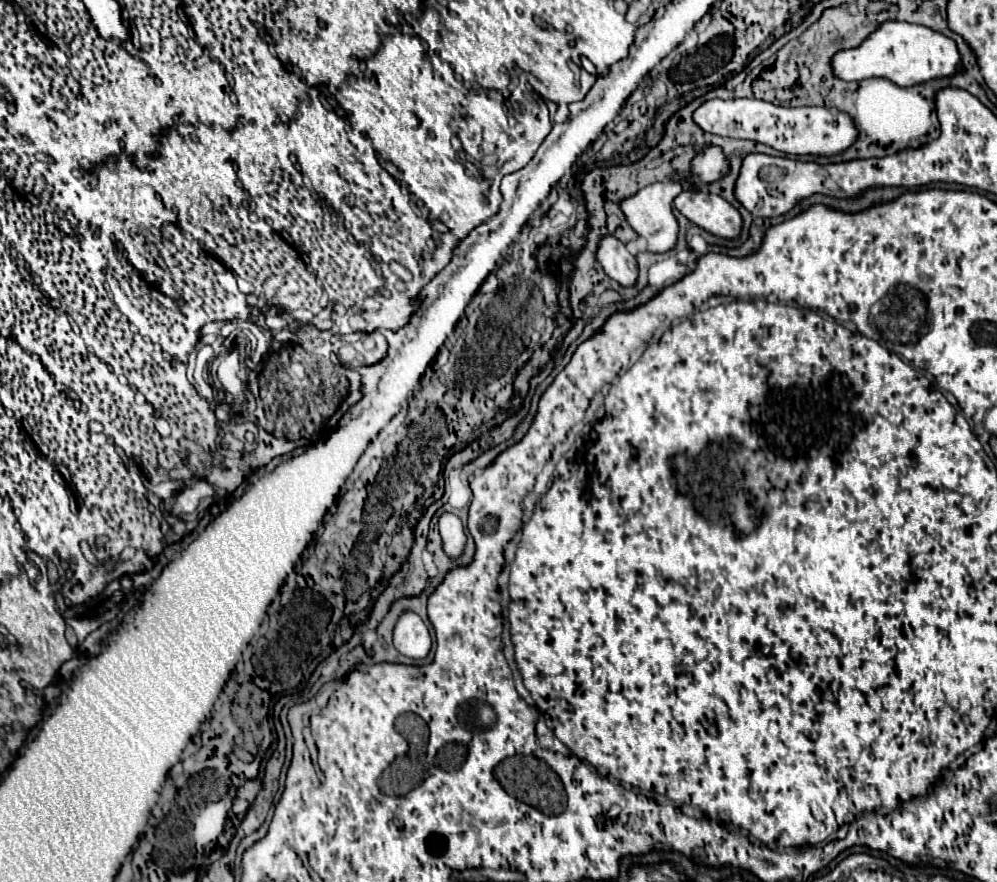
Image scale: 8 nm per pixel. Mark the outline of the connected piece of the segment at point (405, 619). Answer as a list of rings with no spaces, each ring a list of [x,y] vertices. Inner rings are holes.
[[[405,610],[399,616],[393,630],[393,644],[401,654],[415,660],[425,658],[429,654],[431,636],[419,614],[415,614],[413,610]]]

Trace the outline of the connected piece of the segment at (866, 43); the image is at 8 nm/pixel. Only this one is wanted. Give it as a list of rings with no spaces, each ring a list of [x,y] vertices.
[[[881,22],[855,50],[839,50],[831,58],[835,78],[841,80],[865,80],[865,78],[887,78],[899,86],[913,86],[931,78],[953,76],[961,64],[961,56],[951,38],[931,28],[907,22]]]

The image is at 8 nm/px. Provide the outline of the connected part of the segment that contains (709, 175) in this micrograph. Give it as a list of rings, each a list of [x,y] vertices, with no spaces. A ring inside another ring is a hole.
[[[707,146],[705,152],[699,152],[693,160],[693,172],[691,182],[697,188],[703,188],[709,182],[715,182],[717,178],[721,178],[725,172],[729,170],[729,162],[725,160],[721,148],[717,146]]]

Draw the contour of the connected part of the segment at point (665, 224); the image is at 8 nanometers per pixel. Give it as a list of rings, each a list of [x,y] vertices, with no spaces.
[[[657,182],[651,186],[645,186],[631,198],[623,198],[619,202],[629,226],[641,234],[647,240],[647,250],[649,252],[667,252],[675,246],[677,240],[677,220],[673,216],[673,198],[681,192],[681,186],[677,182]]]

